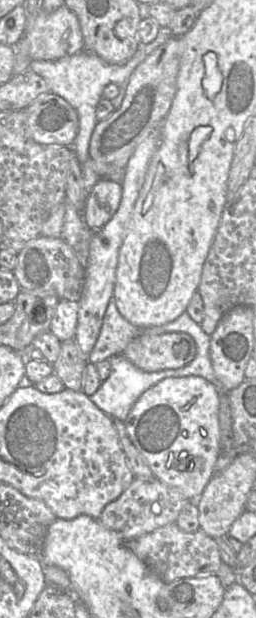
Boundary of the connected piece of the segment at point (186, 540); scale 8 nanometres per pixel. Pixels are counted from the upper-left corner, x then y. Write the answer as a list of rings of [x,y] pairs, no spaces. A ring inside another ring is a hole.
[[[176,522],[142,536],[125,540],[125,545],[166,584],[180,578],[216,574],[222,563],[215,538],[202,530],[185,532]]]

